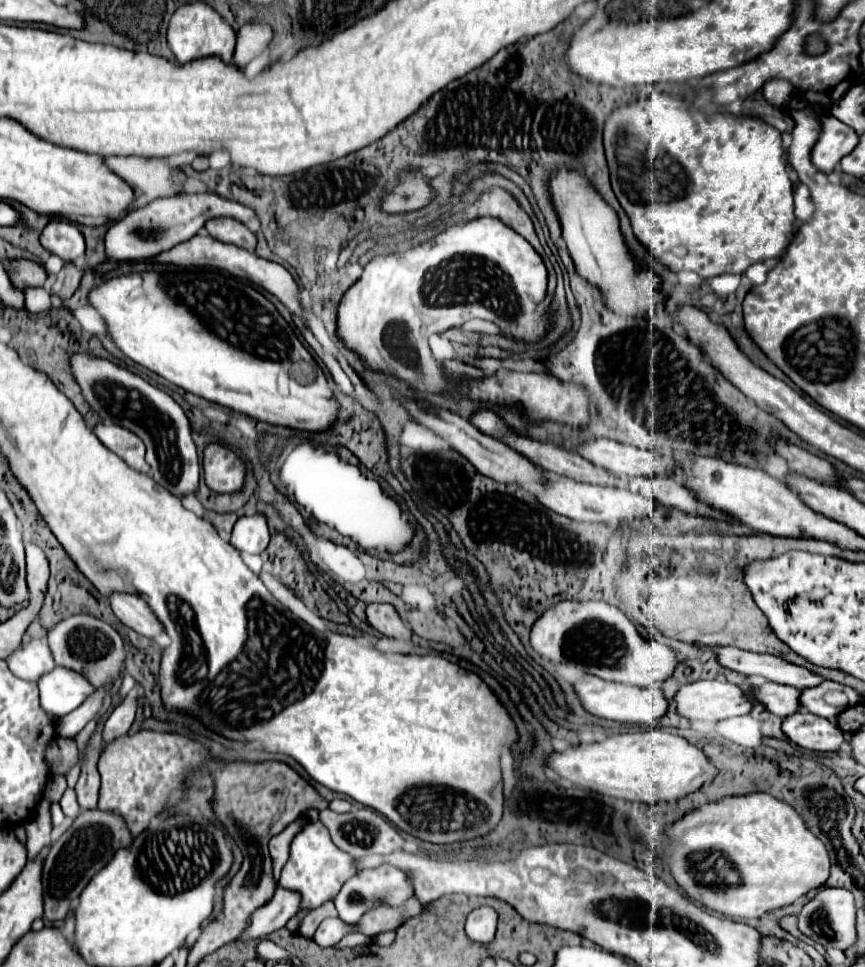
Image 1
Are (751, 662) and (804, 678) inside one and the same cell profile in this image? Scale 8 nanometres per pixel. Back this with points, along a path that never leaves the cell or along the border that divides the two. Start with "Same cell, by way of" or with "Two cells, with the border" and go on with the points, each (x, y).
Same cell, by way of (777, 674)

